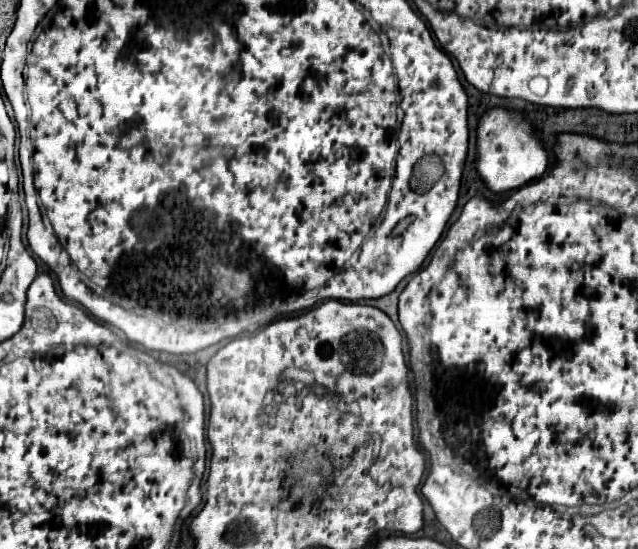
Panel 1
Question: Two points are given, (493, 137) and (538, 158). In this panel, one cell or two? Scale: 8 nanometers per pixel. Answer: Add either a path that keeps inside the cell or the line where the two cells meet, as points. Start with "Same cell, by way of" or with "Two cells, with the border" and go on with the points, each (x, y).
Same cell, by way of (511, 148)

